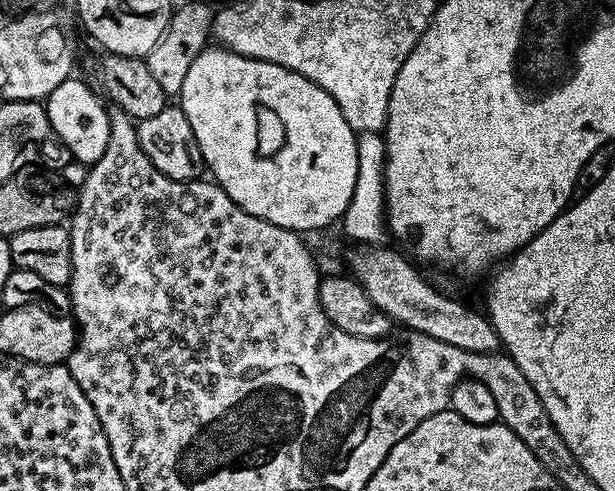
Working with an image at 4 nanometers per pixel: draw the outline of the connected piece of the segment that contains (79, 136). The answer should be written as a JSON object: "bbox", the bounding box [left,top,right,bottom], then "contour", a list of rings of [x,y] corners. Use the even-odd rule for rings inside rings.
{"bbox":[45,77,111,167],"contour":[[[67,77],[61,87],[56,87],[48,95],[45,108],[53,131],[70,151],[72,158],[90,167],[97,163],[97,159],[101,159],[101,155],[105,155],[105,147],[111,134],[111,114],[104,98],[94,88],[91,90],[85,82],[78,81],[77,77]]]}

